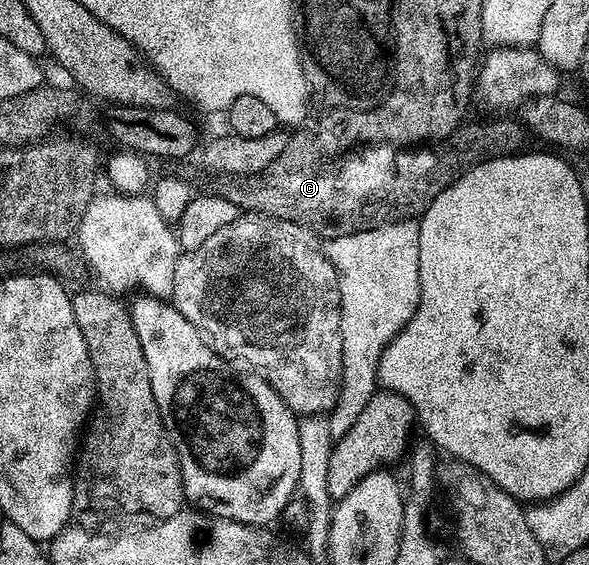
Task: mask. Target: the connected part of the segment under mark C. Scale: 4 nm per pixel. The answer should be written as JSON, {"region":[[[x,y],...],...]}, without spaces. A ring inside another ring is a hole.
{"region":[[[508,115],[501,117],[504,117],[501,121],[461,124],[459,129],[452,132],[447,143],[437,144],[435,148],[397,147],[392,143],[376,143],[371,147],[353,148],[339,159],[320,150],[315,136],[308,134],[307,137],[304,133],[298,133],[302,131],[296,131],[289,136],[282,155],[278,155],[278,159],[270,163],[270,167],[266,167],[261,173],[251,173],[249,177],[225,176],[217,180],[220,182],[214,185],[214,191],[222,199],[230,199],[230,203],[237,205],[241,211],[305,225],[321,239],[354,235],[358,231],[370,231],[383,225],[394,225],[398,221],[411,221],[423,215],[432,200],[442,191],[446,191],[446,187],[454,184],[467,169],[490,159],[511,157],[513,153],[521,152],[525,148],[524,140],[530,137],[529,130],[519,120],[512,118],[511,121]]]}

